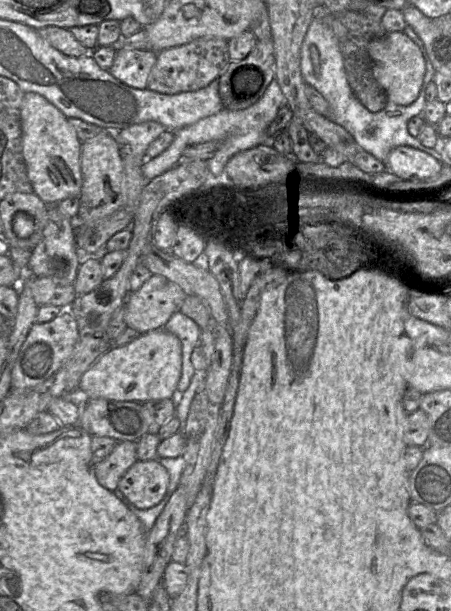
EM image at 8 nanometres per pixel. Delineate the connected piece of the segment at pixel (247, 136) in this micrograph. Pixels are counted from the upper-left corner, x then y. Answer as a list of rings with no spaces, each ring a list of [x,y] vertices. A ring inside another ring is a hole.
[[[274,77],[261,98],[250,107],[235,111],[222,109],[220,112],[203,118],[190,126],[173,131],[175,132],[175,137],[171,145],[157,157],[143,161],[142,174],[145,180],[149,182],[178,165],[183,160],[183,152],[188,146],[208,141],[221,142],[219,150],[207,161],[207,167],[212,175],[220,176],[224,173],[227,162],[235,154],[259,145],[273,147],[274,137],[286,131],[289,123],[294,118],[292,110],[288,108],[282,109],[280,113],[277,114],[279,109],[285,104],[286,98]],[[276,115],[277,119],[273,121]]]

